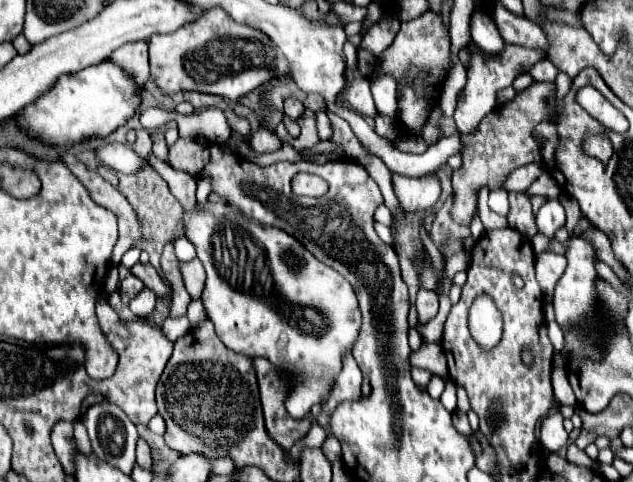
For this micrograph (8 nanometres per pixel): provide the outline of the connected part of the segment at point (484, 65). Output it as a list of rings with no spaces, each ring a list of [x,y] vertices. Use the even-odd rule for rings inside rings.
[[[506,43],[506,49],[502,51],[502,57],[498,61],[482,61],[482,57],[478,55],[478,51],[474,51],[472,47],[468,47],[468,51],[472,53],[472,67],[468,69],[468,83],[464,87],[464,99],[458,103],[456,107],[456,113],[454,113],[454,121],[456,121],[456,127],[462,135],[466,133],[472,133],[480,121],[496,107],[496,93],[508,85],[512,85],[512,81],[516,79],[516,75],[520,71],[528,71],[536,61],[544,59],[546,55],[540,53],[538,49],[520,49],[516,45],[508,45]]]

